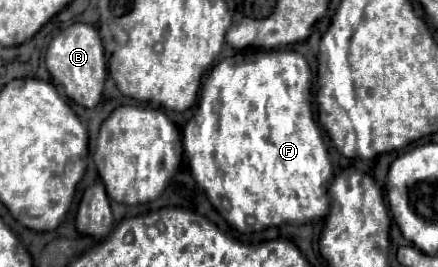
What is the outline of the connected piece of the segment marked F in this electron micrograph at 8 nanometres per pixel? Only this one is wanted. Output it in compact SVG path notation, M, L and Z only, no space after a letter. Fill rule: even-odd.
M245 49L245 51L239 51L235 57L227 57L227 59L219 61L211 69L211 73L205 77L195 115L183 129L183 149L189 159L190 172L195 177L196 183L199 183L199 187L207 193L211 205L221 213L221 217L237 231L255 233L255 231L261 231L261 229L273 227L273 225L285 225L285 223L303 225L313 219L323 219L328 214L328 187L329 180L333 177L333 167L331 167L329 153L323 143L321 131L313 119L313 109L311 109L309 99L311 99L311 69L309 69L305 57L293 50Z

